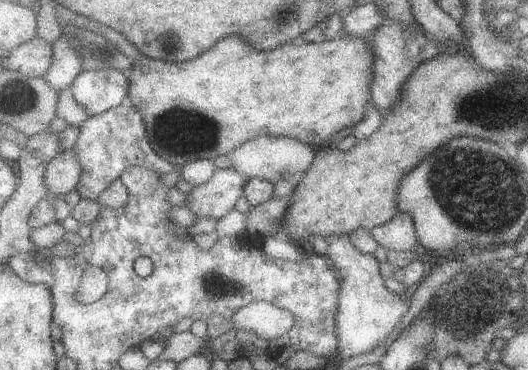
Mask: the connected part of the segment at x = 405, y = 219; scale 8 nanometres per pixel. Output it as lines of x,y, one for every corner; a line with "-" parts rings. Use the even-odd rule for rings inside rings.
400,212
393,221
371,229
379,245
388,251
413,252
420,242
415,216

